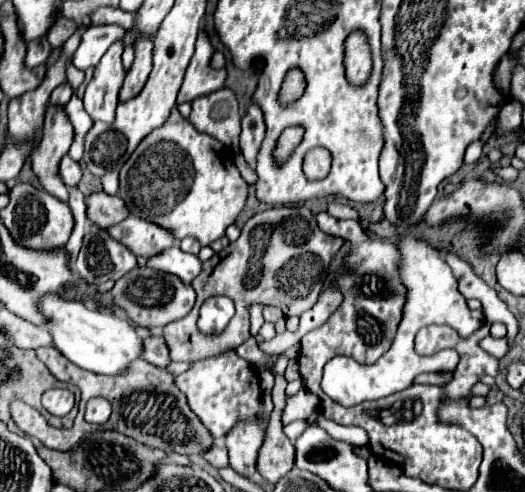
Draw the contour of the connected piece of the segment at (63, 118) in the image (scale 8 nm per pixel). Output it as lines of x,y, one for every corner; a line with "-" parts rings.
47,105
43,139
41,139
41,145
31,155
31,167
39,177
41,185
45,187
45,191
55,195
61,201
67,201
69,193
59,177
57,167
61,157
67,155
69,145
73,143
73,137
75,137
75,131
69,121
69,115
65,113
65,107

